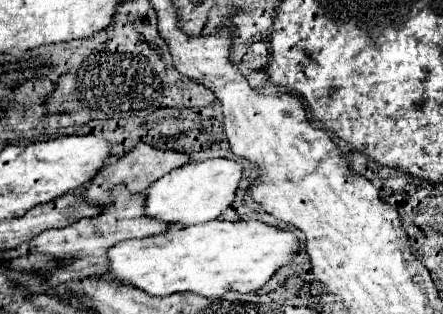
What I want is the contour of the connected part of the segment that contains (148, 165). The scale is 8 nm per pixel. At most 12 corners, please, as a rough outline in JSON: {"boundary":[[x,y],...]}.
{"boundary":[[136,147],[110,161],[82,195],[108,205],[114,185],[144,191],[190,161],[182,151]]}

